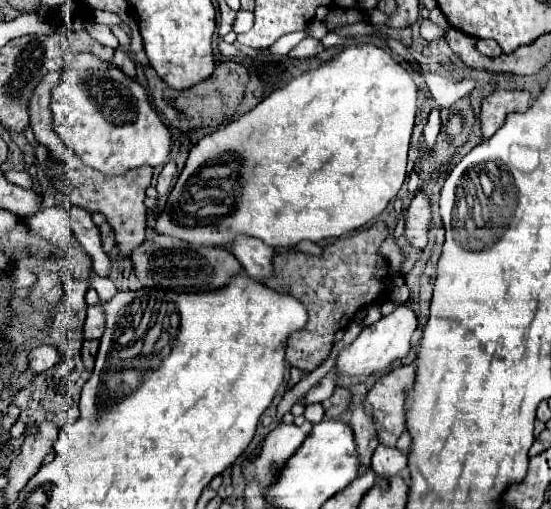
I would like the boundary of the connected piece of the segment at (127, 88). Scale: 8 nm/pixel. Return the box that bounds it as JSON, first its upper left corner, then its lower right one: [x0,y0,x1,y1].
[53,53,171,175]

